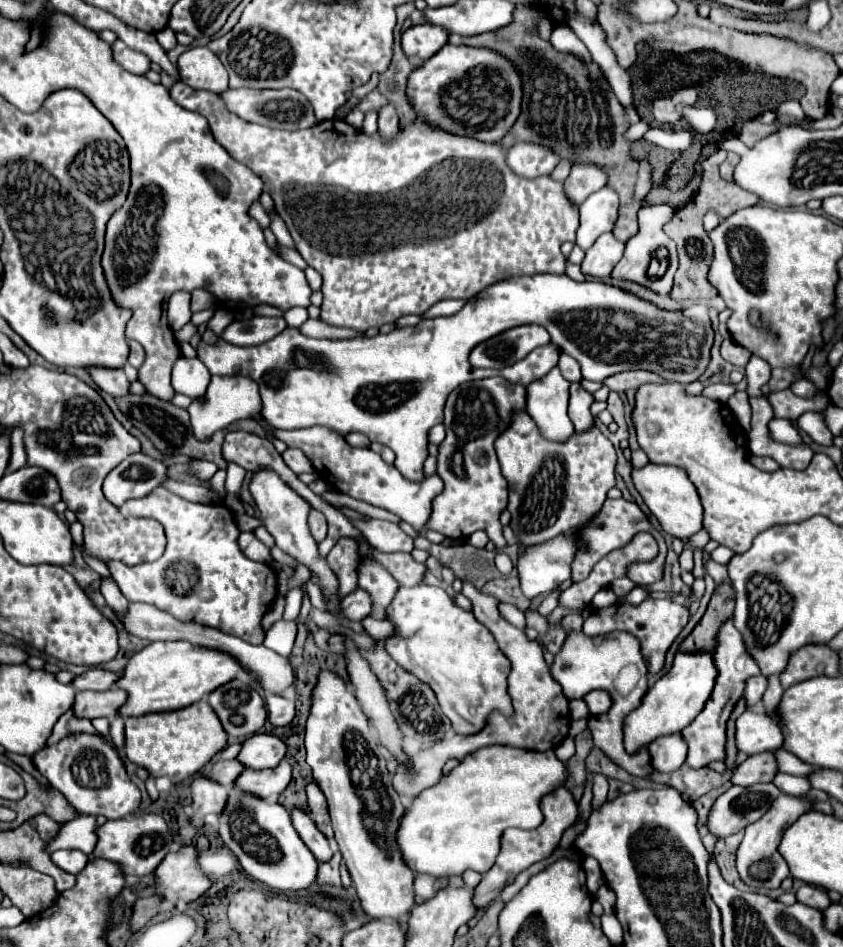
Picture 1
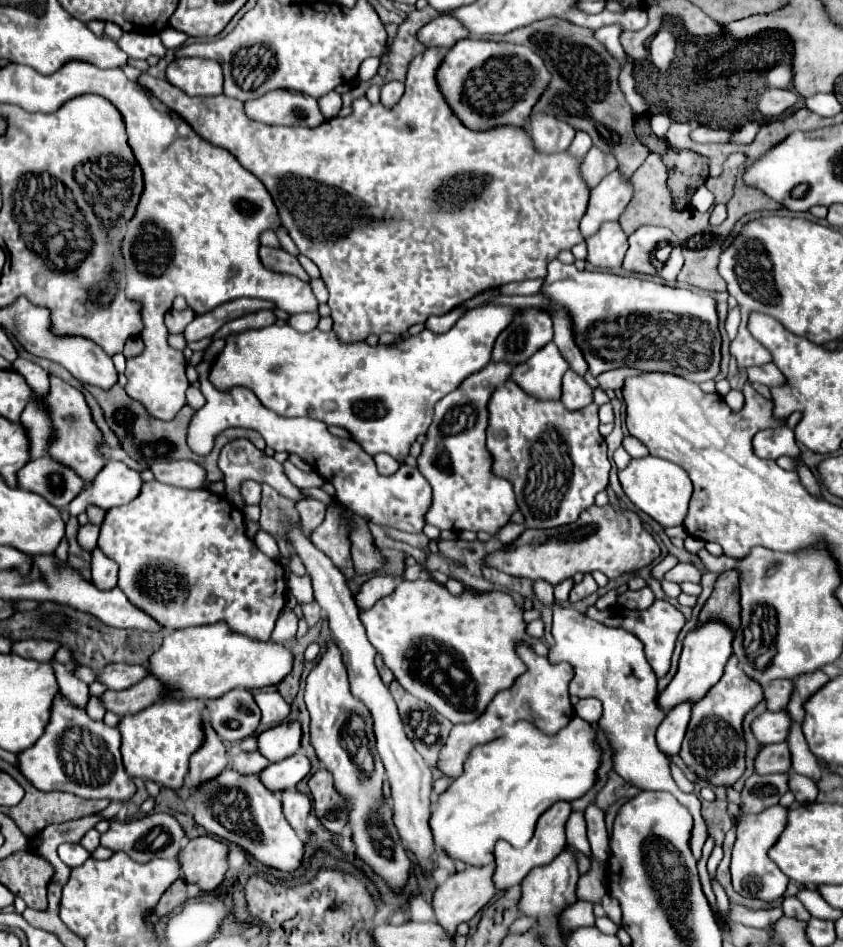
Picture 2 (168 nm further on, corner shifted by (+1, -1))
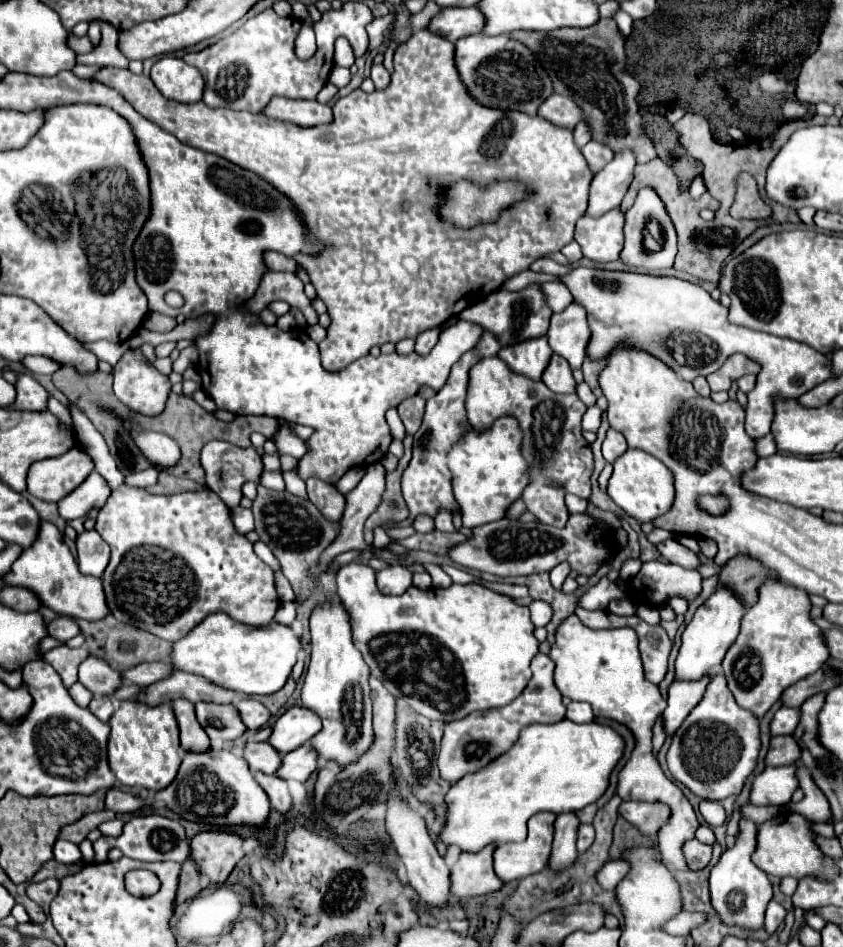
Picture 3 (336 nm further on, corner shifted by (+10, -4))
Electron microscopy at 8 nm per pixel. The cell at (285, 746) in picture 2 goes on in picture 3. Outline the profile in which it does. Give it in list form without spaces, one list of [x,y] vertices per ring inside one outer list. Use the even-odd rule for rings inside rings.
[[[304,706],[288,708],[276,722],[274,732],[268,742],[280,750],[280,754],[292,752],[304,742],[308,742],[316,732],[320,732],[322,722],[314,710]]]

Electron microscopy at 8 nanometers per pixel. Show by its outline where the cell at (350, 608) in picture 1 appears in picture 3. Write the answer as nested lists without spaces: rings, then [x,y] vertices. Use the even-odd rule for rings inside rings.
[[[388,566],[376,572],[378,586],[384,594],[404,594],[412,586],[412,574],[406,566]]]

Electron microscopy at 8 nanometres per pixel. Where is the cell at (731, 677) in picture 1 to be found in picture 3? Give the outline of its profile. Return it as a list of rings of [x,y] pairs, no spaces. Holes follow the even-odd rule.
[[[716,674],[702,702],[686,716],[676,730],[666,754],[670,774],[704,800],[724,800],[738,796],[744,782],[754,772],[760,752],[760,730],[756,718],[736,706],[726,686],[724,674]]]

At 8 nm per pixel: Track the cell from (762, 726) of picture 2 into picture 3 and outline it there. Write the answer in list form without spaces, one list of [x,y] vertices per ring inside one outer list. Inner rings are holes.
[[[782,706],[772,724],[770,724],[770,730],[772,730],[772,736],[776,734],[792,734],[796,730],[800,722],[800,708],[788,708],[788,706]]]

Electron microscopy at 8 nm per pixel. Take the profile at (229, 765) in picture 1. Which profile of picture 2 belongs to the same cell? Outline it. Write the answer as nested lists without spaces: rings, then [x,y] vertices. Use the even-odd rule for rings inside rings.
[[[241,751],[239,755],[235,755],[229,763],[231,769],[243,773],[243,775],[251,775],[251,773],[261,773],[265,767],[269,765],[269,761],[263,759],[263,755],[259,755],[259,751],[253,753],[245,753]]]

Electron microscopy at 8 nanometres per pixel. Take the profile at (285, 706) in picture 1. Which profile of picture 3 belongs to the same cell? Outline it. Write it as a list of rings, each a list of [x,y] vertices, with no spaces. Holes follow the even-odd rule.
[[[242,698],[242,700],[234,702],[234,706],[236,706],[236,710],[238,710],[238,714],[240,714],[240,718],[248,730],[260,730],[270,720],[268,708],[256,700]]]

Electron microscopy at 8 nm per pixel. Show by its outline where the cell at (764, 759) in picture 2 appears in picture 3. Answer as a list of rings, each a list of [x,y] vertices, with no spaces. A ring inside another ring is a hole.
[[[792,734],[774,736],[770,740],[770,750],[766,756],[766,766],[784,766],[794,764],[800,758],[800,746]]]

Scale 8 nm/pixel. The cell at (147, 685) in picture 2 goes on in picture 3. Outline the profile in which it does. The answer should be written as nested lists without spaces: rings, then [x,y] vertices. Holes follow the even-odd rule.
[[[174,672],[172,676],[150,684],[146,690],[146,704],[156,706],[162,702],[170,702],[172,698],[188,698],[190,702],[216,702],[216,704],[232,704],[236,700],[236,692],[216,686],[202,676],[188,672]]]

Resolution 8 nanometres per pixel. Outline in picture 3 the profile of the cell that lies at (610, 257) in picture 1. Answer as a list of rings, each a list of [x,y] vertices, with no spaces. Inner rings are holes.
[[[614,208],[600,218],[582,216],[576,222],[574,240],[582,246],[582,254],[596,262],[618,260],[624,244],[624,212]]]

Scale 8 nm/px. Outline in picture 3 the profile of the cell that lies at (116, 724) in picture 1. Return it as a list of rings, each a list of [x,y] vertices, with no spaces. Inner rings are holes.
[[[92,698],[88,710],[90,710],[96,718],[100,718],[102,722],[108,722],[110,716],[114,714],[114,704],[112,704],[110,698]]]

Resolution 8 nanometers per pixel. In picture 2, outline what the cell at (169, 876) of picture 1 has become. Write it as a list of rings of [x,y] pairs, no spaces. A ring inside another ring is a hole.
[[[209,835],[197,837],[181,849],[177,861],[185,883],[197,885],[203,893],[211,893],[223,881],[227,869],[227,847]]]

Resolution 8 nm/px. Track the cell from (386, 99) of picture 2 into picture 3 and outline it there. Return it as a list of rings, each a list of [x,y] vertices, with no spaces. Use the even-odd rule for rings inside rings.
[[[372,64],[370,78],[374,80],[376,88],[384,88],[384,86],[388,86],[388,82],[390,82],[390,74],[388,74],[388,70],[386,70],[382,64]]]

